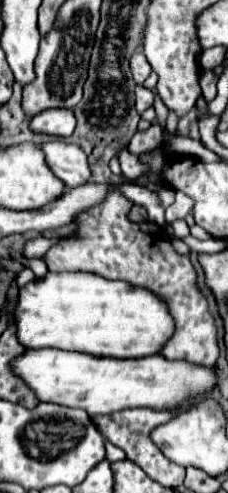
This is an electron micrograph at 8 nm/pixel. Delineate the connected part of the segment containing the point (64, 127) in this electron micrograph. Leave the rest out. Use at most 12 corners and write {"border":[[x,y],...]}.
{"border":[[45,110],[31,120],[37,134],[69,138],[71,110]]}

